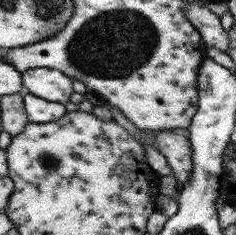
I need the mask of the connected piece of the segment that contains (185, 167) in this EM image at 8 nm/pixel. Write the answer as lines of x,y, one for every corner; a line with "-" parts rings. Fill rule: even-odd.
171,129
159,130
156,149
166,156
174,177
185,186
192,178
193,148
188,135
182,135

